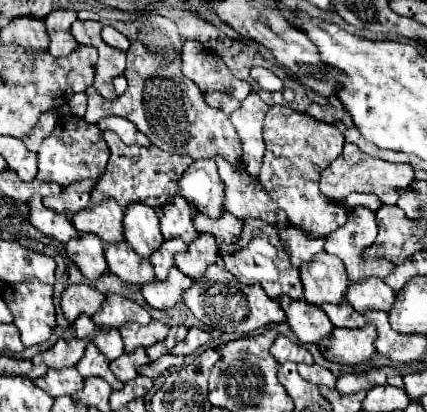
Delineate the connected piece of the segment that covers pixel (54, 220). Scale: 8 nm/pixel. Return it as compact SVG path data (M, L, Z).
M32 196L28 206L30 206L30 222L42 234L46 234L50 238L56 238L62 244L66 244L72 238L78 238L78 232L76 232L72 220L68 216L64 216L64 214L56 214L56 212L48 210L42 204L40 196Z

